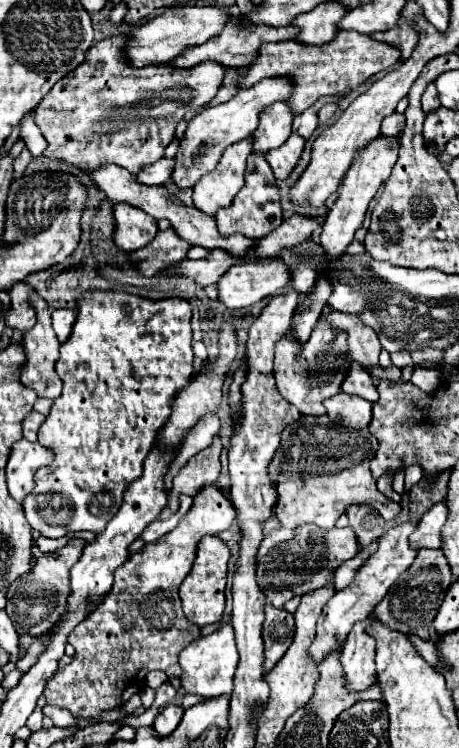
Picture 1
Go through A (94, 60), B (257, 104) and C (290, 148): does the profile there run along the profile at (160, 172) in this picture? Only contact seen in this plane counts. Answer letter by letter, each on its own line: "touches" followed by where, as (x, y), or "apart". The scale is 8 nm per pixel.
A: touches (148, 165)
B: touches (173, 168)
C: apart

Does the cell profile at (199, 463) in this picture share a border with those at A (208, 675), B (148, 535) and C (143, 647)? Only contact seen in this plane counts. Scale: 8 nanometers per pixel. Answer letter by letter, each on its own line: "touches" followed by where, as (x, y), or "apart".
A: apart
B: touches (167, 518)
C: touches (203, 486)

